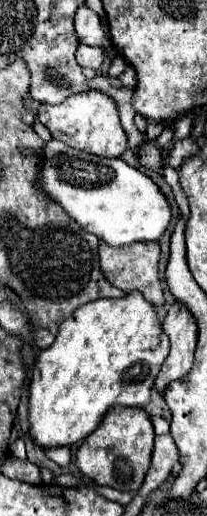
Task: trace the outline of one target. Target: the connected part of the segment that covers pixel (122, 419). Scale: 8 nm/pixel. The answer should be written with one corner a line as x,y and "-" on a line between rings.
111,407
101,419
99,427
81,443
75,463
83,475
97,485
107,485
119,491
137,491
143,485
153,453
155,431
151,417
135,407

